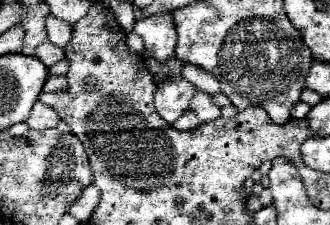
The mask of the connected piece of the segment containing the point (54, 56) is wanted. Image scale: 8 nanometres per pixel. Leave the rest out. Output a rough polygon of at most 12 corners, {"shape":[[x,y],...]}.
{"shape":[[52,42],[36,48],[36,58],[46,66],[54,66],[64,58],[64,50]]}

